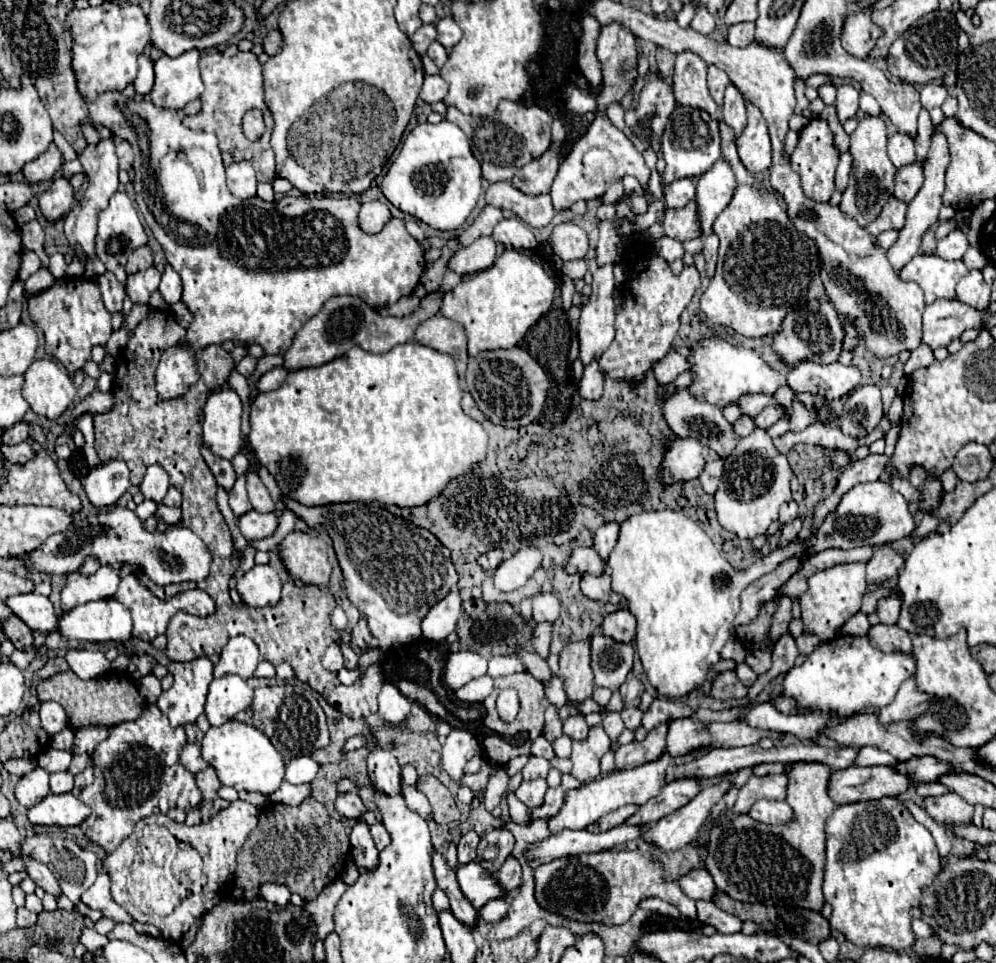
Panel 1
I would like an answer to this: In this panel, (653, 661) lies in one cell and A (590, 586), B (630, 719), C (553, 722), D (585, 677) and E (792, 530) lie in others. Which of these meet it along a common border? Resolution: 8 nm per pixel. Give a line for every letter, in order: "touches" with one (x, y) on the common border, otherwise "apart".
A: touches (610, 577)
B: apart
C: apart
D: apart
E: touches (786, 546)

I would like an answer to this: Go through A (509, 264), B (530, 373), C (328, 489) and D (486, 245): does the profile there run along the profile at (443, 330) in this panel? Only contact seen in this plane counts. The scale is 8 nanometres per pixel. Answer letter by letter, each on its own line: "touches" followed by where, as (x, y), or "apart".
A: touches (462, 325)
B: touches (466, 367)
C: touches (443, 352)
D: apart

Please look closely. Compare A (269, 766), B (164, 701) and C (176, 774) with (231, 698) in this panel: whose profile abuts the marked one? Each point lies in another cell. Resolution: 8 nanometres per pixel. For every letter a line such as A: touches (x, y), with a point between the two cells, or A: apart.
A: touches (222, 724)
B: touches (206, 694)
C: apart

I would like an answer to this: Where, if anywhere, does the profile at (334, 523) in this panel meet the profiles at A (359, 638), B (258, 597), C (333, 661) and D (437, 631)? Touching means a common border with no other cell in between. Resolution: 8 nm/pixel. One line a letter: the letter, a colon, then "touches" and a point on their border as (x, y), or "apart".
A: touches (369, 628)
B: apart
C: apart
D: touches (432, 607)

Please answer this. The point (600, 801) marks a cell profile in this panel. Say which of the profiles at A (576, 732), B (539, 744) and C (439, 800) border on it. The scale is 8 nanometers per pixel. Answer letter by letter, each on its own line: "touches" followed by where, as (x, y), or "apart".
A: apart
B: apart
C: apart

